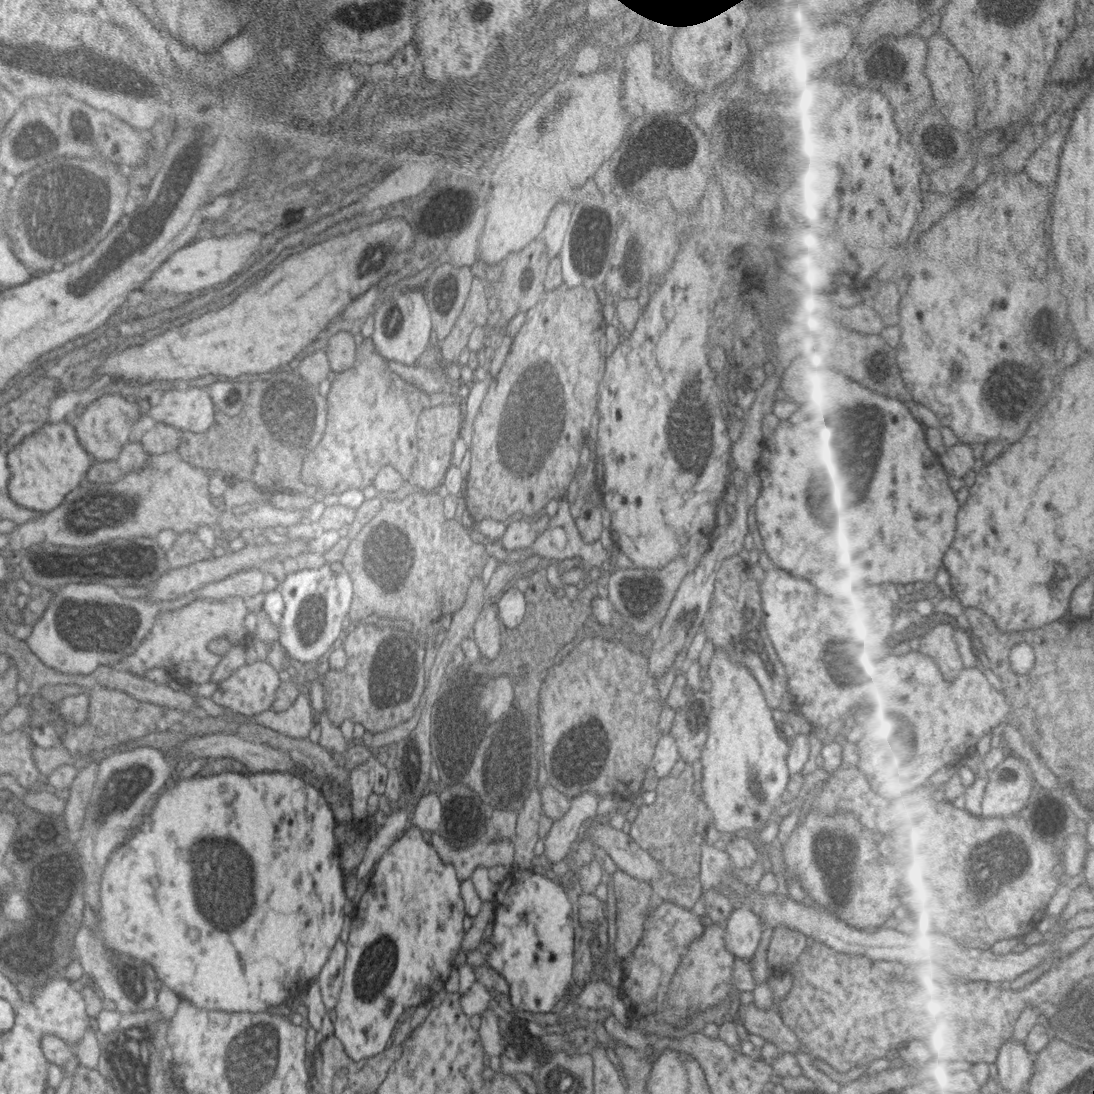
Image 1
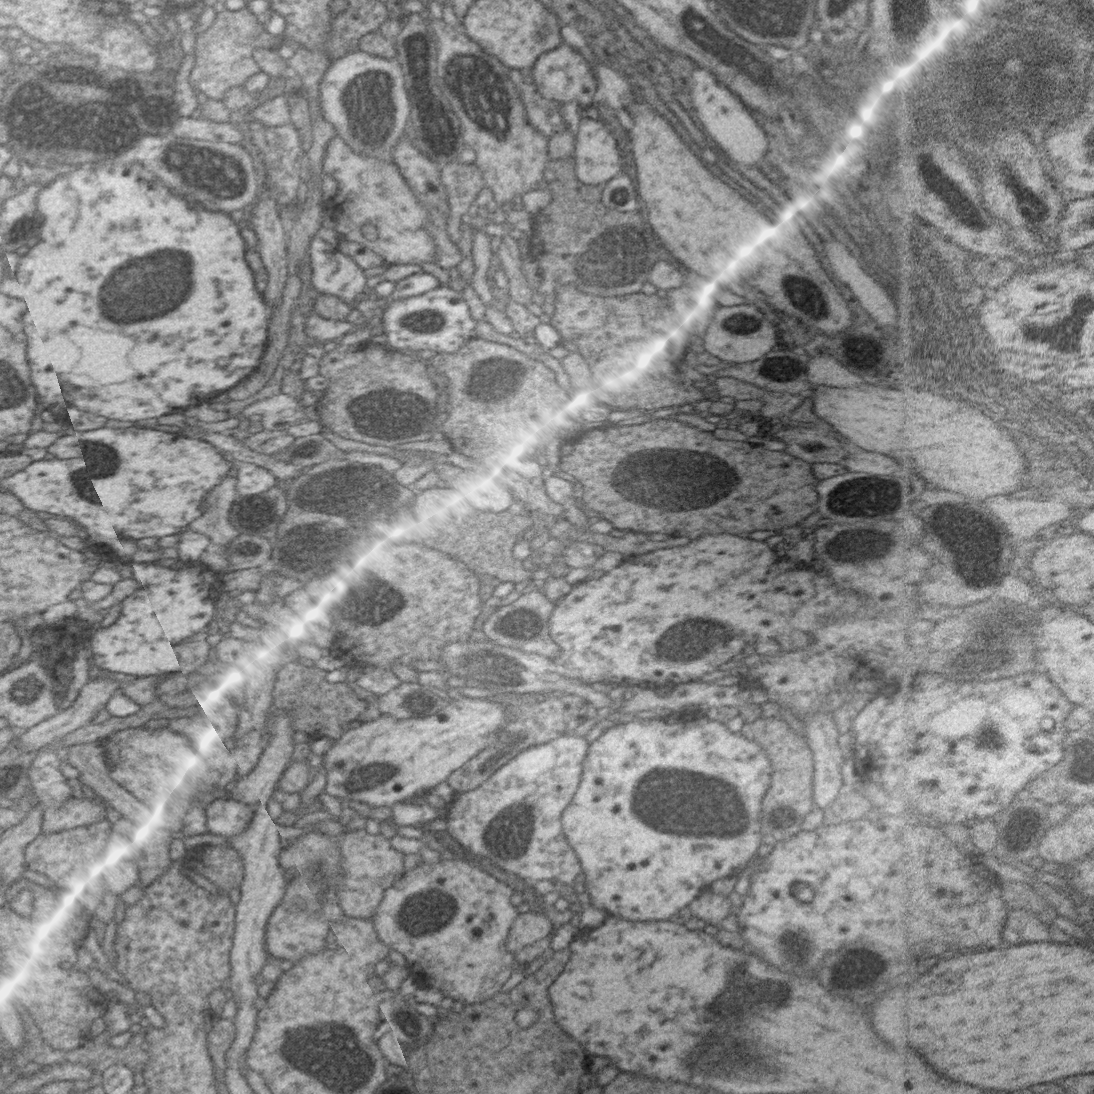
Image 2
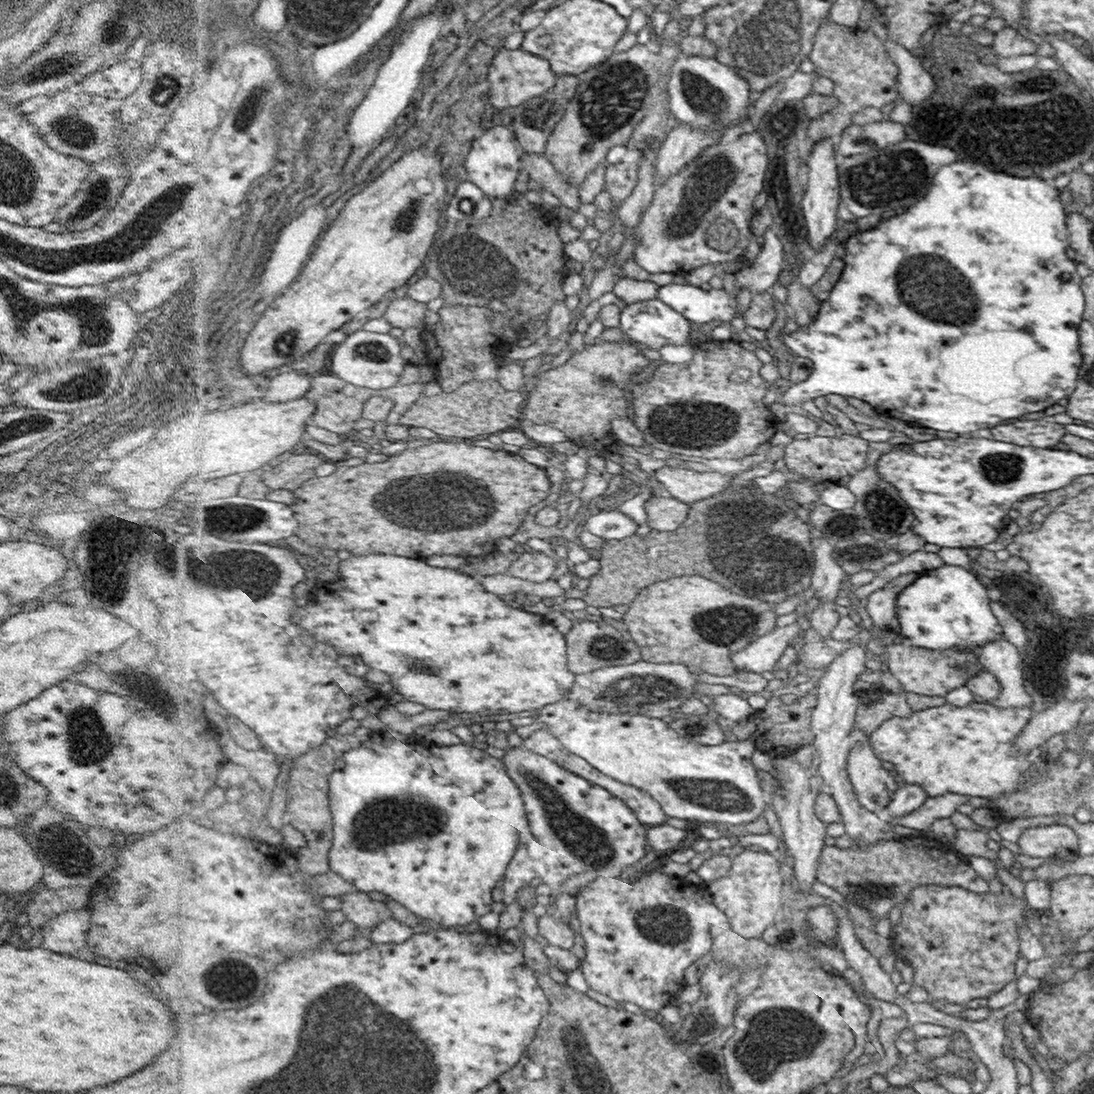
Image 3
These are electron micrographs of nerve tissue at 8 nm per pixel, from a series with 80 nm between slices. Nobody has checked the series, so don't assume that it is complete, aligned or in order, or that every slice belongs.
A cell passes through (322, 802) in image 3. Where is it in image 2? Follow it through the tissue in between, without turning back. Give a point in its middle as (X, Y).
(792, 786)

